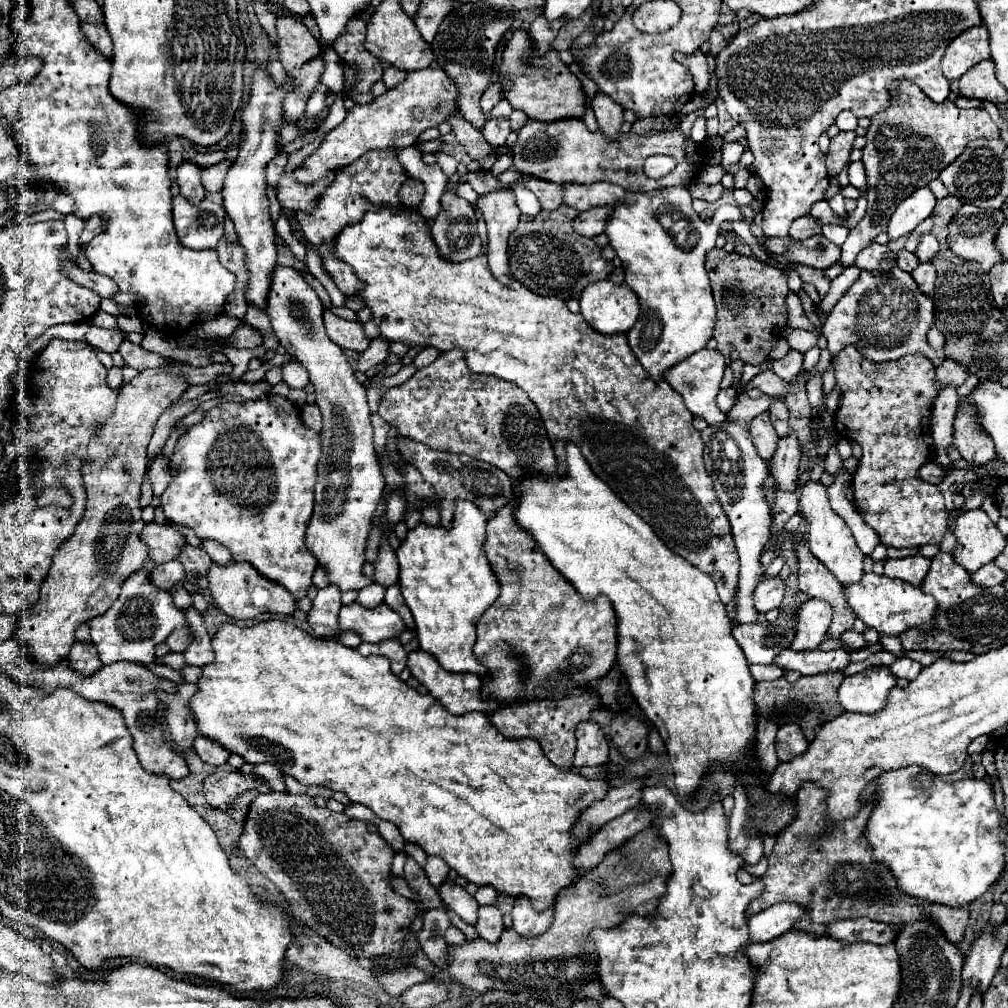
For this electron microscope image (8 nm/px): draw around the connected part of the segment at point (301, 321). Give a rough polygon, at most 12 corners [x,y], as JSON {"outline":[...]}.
{"outline":[[274,266],[266,314],[308,370],[324,454],[306,548],[342,592],[386,484],[366,390],[318,294]]}

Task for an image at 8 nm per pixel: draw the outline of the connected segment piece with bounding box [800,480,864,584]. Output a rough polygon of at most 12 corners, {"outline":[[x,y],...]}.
{"outline":[[800,486],[810,552],[840,580],[860,580],[864,554],[828,486]]}

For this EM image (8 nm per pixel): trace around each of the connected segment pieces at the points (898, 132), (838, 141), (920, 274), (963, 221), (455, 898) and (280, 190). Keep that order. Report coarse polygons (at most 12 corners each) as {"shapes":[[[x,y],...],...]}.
{"shapes":[[[916,84],[872,116],[868,208],[840,262],[972,140],[1000,140],[984,108],[934,104]],[[840,132],[830,140],[826,168],[838,176],[850,162],[856,134]],[[926,262],[912,276],[928,296],[934,294],[936,268]],[[964,204],[948,224],[956,256],[988,272],[1002,210]],[[444,880],[442,902],[462,920],[474,924],[478,902],[462,886]],[[292,170],[274,188],[292,236],[310,246],[296,212],[312,212],[338,170],[314,184],[300,184]]]}

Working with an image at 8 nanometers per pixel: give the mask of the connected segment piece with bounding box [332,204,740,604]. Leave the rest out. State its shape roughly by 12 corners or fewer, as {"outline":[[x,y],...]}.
{"outline":[[382,204],[334,236],[380,338],[536,404],[734,600],[682,396],[566,302]]}

